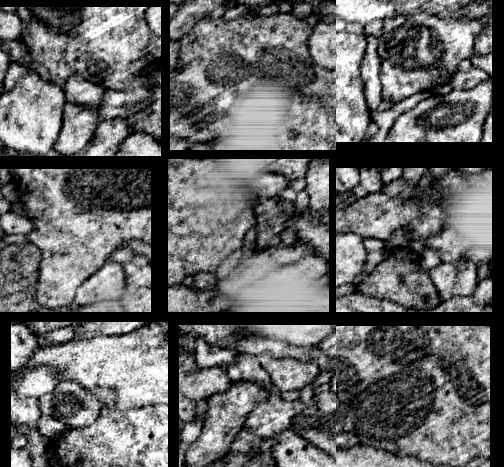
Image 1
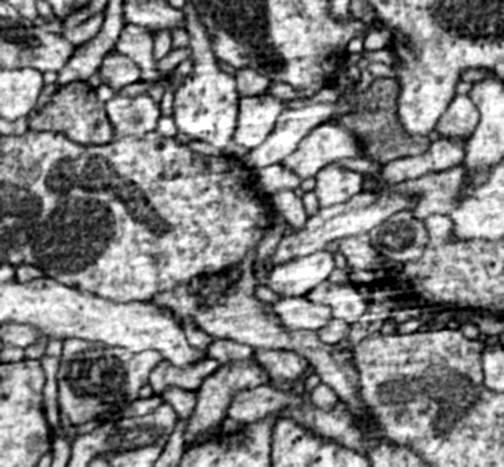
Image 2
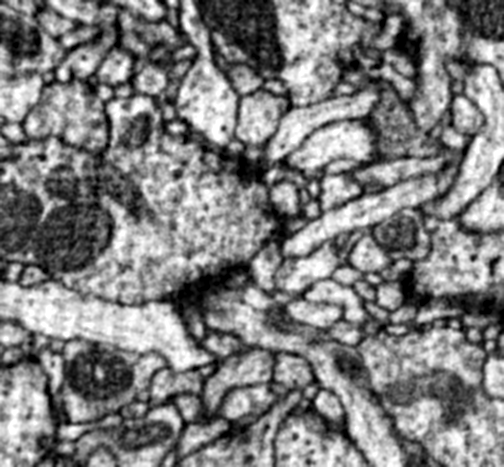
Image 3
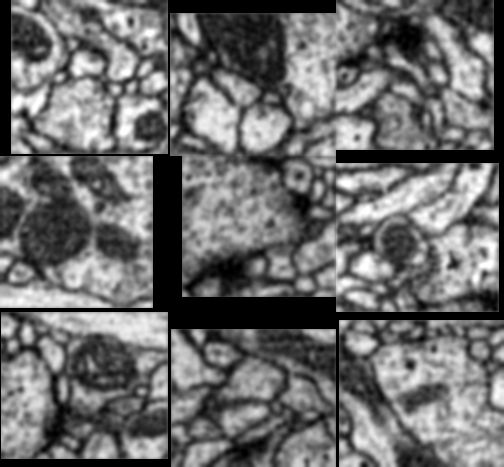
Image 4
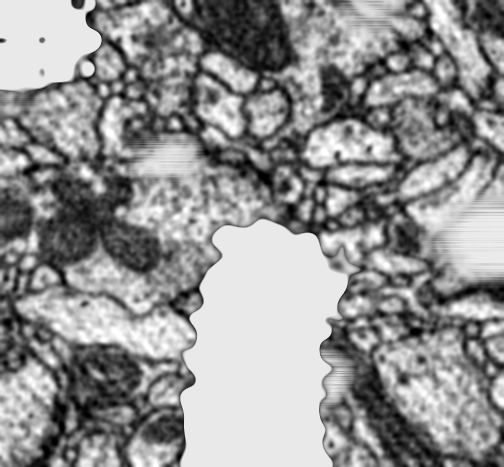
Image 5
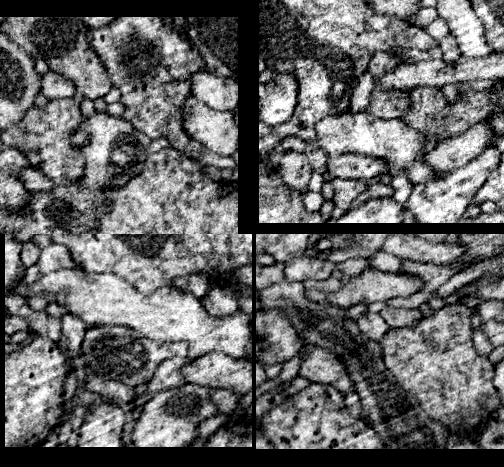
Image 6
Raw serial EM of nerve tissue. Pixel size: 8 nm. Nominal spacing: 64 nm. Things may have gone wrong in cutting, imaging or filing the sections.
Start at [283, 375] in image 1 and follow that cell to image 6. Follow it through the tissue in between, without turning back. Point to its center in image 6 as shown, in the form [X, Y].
[321, 367]

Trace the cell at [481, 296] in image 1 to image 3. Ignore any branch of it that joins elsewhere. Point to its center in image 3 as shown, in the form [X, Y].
[177, 128]

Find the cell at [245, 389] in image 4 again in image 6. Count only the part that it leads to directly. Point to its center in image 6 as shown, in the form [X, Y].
[278, 330]

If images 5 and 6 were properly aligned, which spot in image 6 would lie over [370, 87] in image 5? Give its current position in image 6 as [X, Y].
[376, 76]

